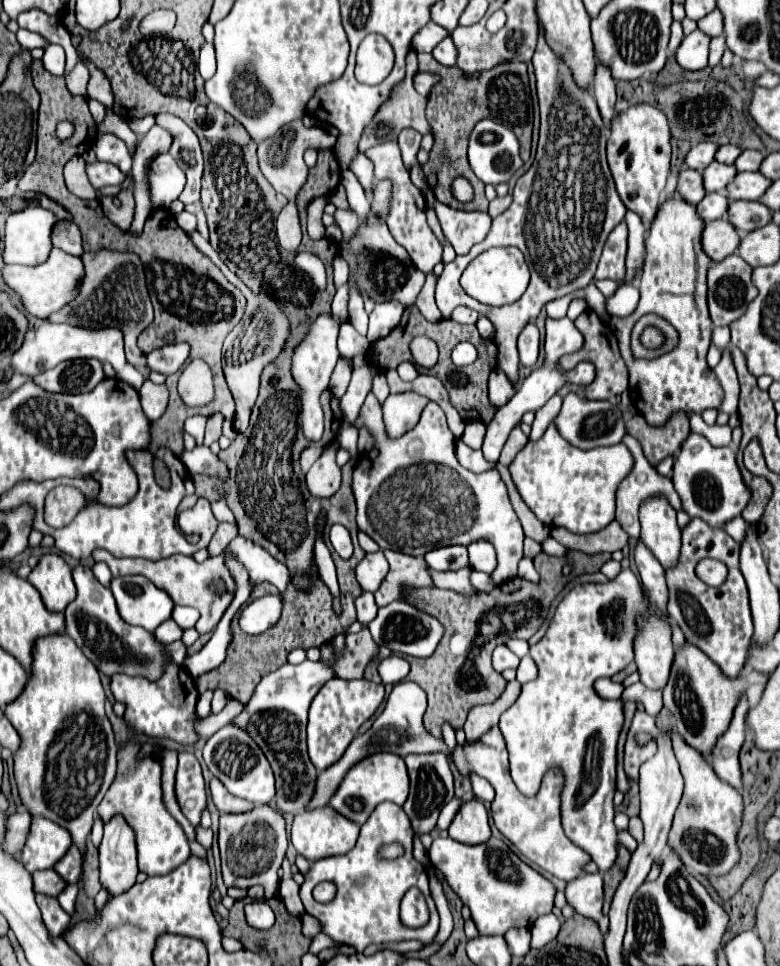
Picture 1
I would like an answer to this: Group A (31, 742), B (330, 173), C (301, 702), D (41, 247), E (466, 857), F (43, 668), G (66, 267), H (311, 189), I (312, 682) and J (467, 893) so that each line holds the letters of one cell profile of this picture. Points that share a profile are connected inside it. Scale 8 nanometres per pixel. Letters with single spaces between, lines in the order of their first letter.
A F
B H
C I
D
E J
G

